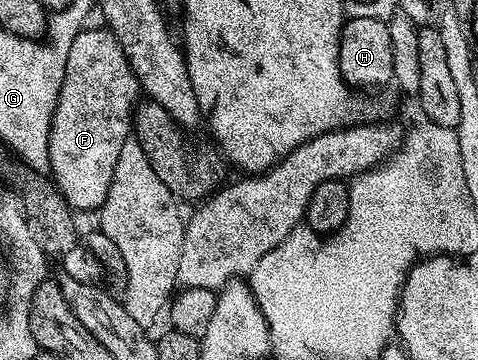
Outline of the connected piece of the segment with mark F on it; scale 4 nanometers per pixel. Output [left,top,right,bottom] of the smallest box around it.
[47,27,142,213]

